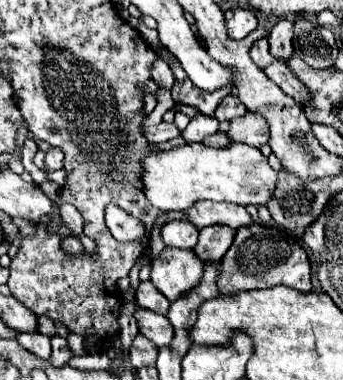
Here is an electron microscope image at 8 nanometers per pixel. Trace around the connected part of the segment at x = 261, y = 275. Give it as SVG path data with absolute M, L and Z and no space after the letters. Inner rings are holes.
M250 225L236 231L232 247L220 261L218 289L222 295L236 295L252 289L288 285L302 293L310 291L310 261L300 243L286 231L270 225Z

